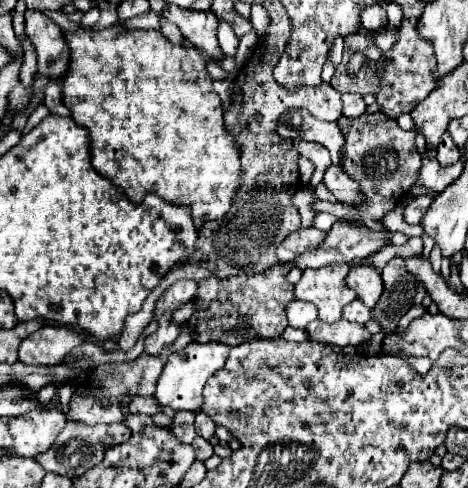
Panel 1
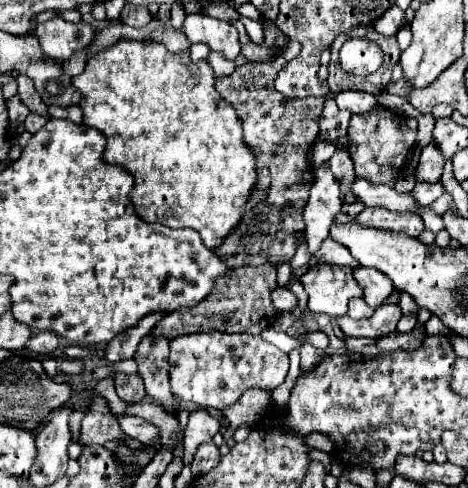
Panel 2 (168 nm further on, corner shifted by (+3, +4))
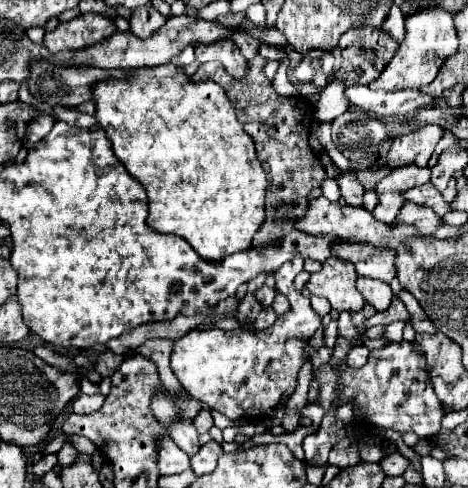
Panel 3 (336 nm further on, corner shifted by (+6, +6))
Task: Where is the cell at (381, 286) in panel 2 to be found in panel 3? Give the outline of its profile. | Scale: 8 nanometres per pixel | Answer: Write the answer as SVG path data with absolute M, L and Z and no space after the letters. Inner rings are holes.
M358 278L356 280L358 292L366 298L368 304L372 304L376 310L388 310L394 294L386 282L378 282L374 278Z

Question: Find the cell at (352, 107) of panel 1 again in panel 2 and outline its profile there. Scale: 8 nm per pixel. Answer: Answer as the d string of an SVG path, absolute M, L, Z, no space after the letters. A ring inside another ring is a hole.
M353 90L337 94L335 102L339 108L345 108L353 114L365 114L365 112L371 112L379 106L377 96L373 96L369 92L353 92Z

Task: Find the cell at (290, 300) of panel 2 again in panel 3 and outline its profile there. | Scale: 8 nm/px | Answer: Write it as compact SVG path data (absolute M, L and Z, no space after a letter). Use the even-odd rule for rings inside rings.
M262 286L260 290L254 292L256 300L262 304L262 306L270 306L274 302L274 296L276 296L276 290L274 288L268 288L268 286Z

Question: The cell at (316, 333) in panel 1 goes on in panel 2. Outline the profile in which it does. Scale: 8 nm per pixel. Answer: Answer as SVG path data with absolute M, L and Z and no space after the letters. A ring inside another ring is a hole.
M389 304L389 306L377 308L375 314L367 320L353 320L349 316L341 316L337 318L337 326L343 330L345 336L379 338L379 336L395 332L399 318L401 318L399 304Z

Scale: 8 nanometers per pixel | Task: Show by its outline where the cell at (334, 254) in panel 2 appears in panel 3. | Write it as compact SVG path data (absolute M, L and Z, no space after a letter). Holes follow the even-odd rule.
M370 244L332 246L332 256L356 266L358 276L378 278L390 282L394 278L394 252L378 250Z

